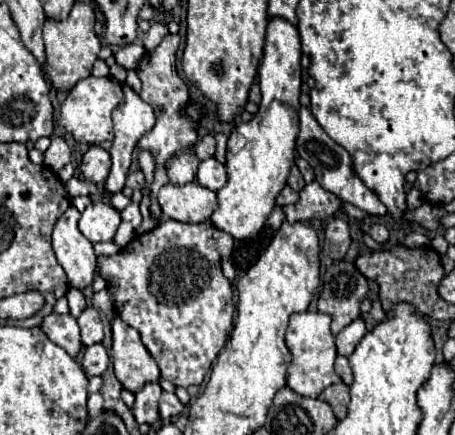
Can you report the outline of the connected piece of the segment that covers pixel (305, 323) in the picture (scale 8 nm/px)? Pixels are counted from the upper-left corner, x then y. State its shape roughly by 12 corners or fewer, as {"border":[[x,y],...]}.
{"border":[[290,316],[286,384],[318,398],[340,382],[332,318]]}

